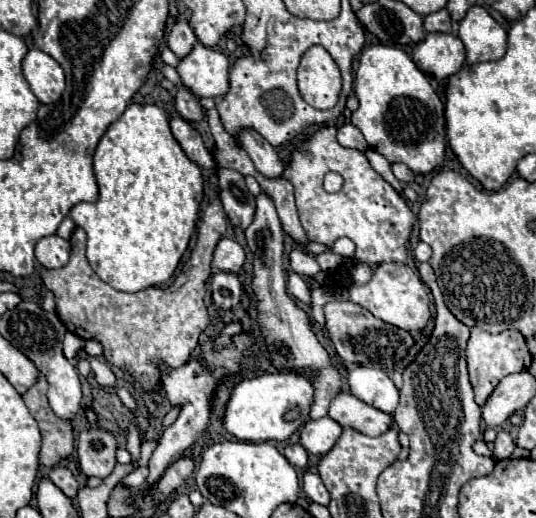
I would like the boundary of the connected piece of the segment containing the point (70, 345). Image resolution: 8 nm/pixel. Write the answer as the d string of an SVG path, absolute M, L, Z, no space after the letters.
M67 331L67 333L65 333L63 353L65 353L65 357L67 357L67 359L75 359L75 357L77 357L77 353L79 353L83 347L85 347L85 341L83 341L81 337L77 337L77 335L75 335L75 333L71 333L71 331Z

